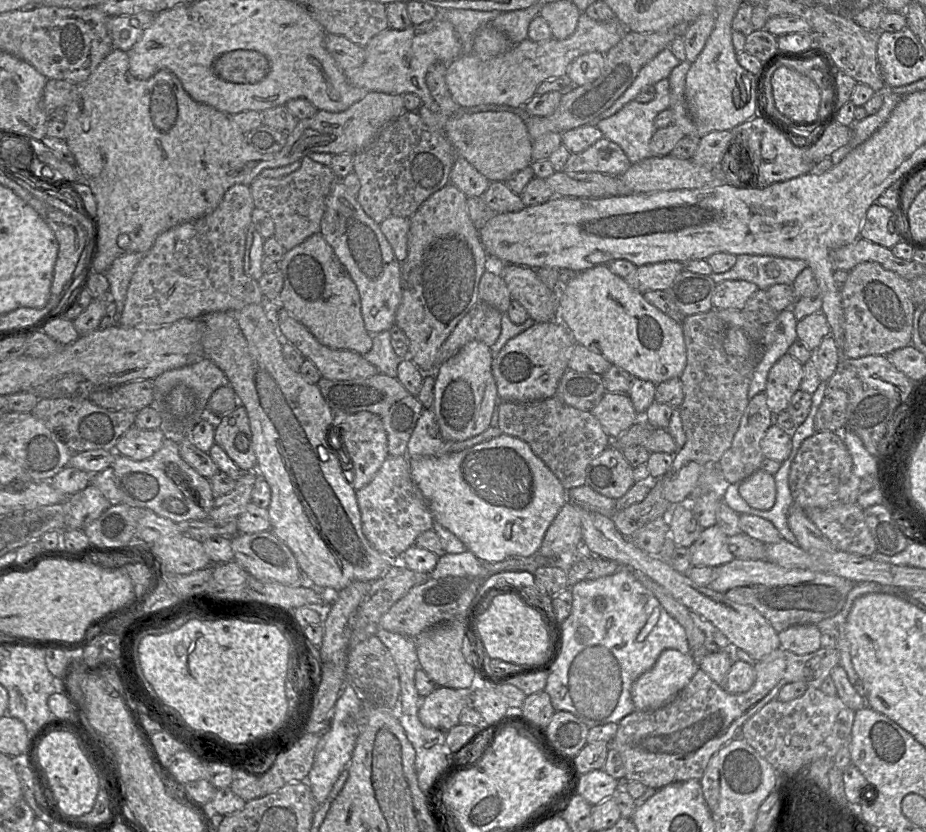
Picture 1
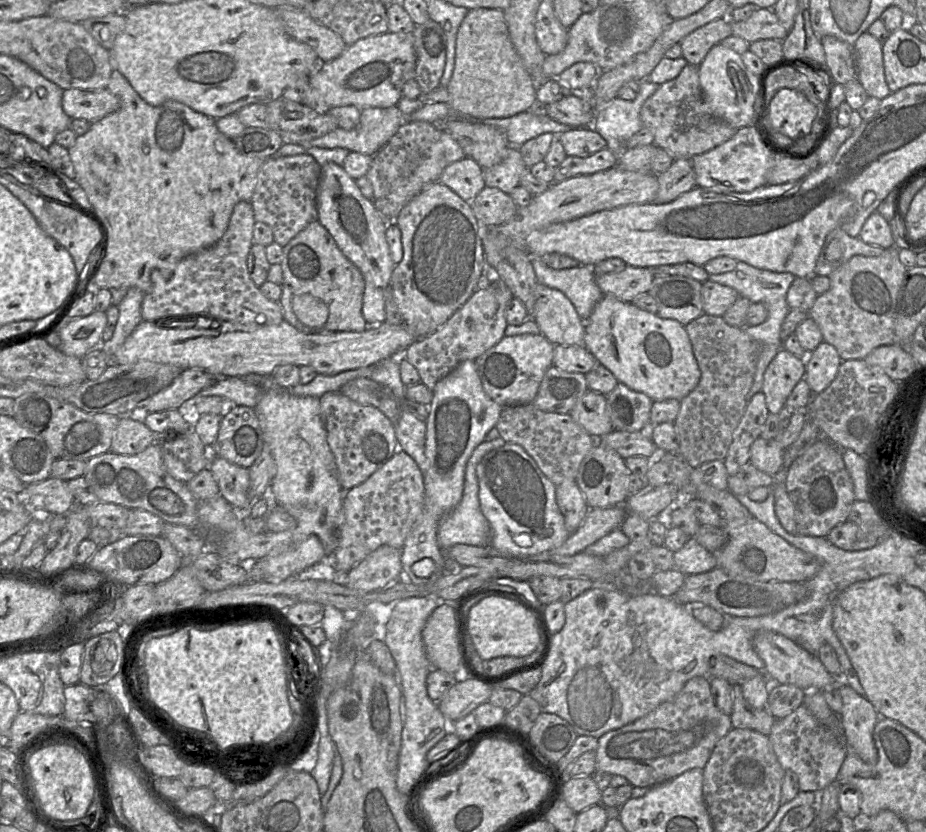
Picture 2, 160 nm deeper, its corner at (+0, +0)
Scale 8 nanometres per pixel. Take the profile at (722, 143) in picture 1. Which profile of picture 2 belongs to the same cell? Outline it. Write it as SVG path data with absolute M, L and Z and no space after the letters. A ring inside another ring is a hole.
M691 158L675 159L665 172L658 174L659 189L655 203L668 203L697 186Z

